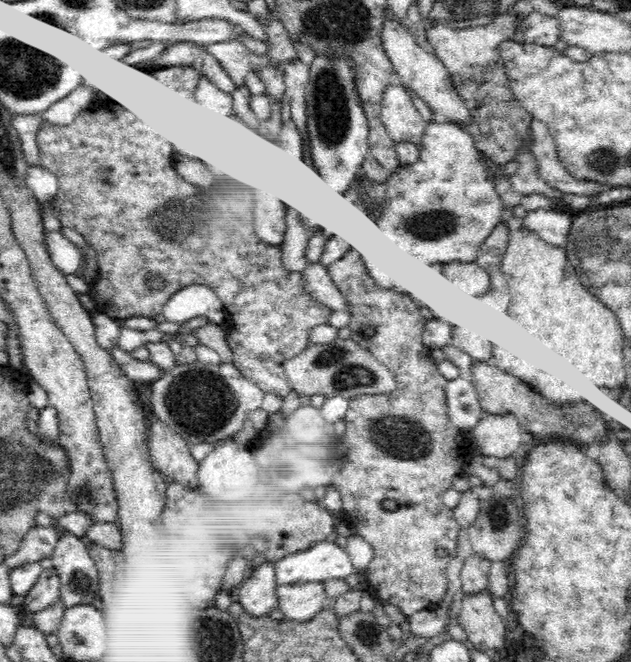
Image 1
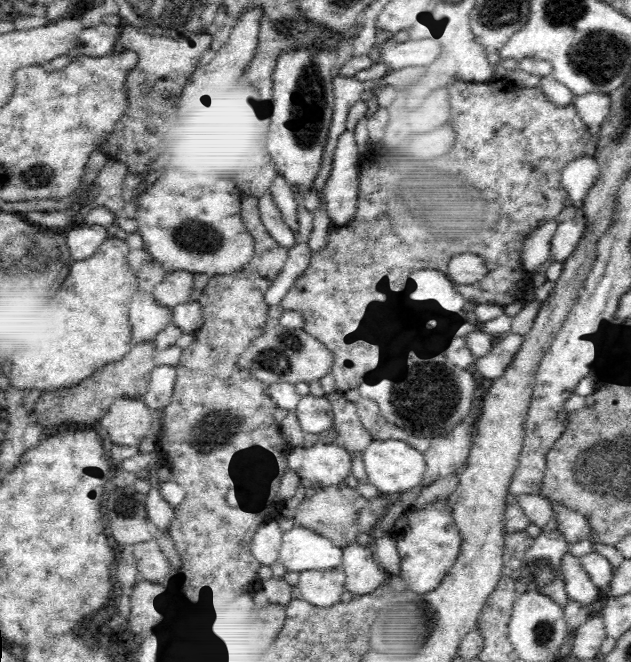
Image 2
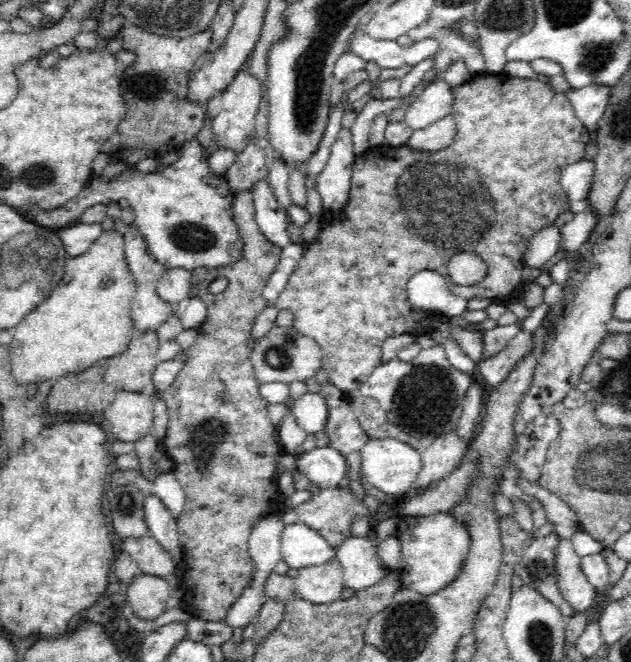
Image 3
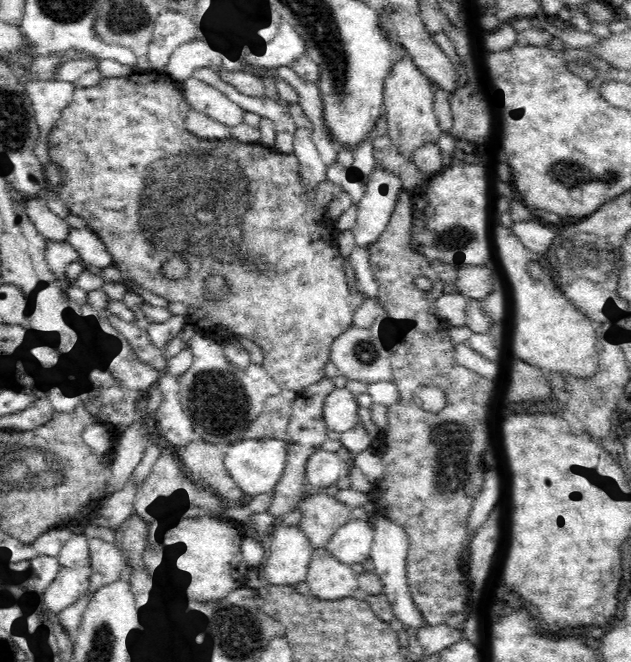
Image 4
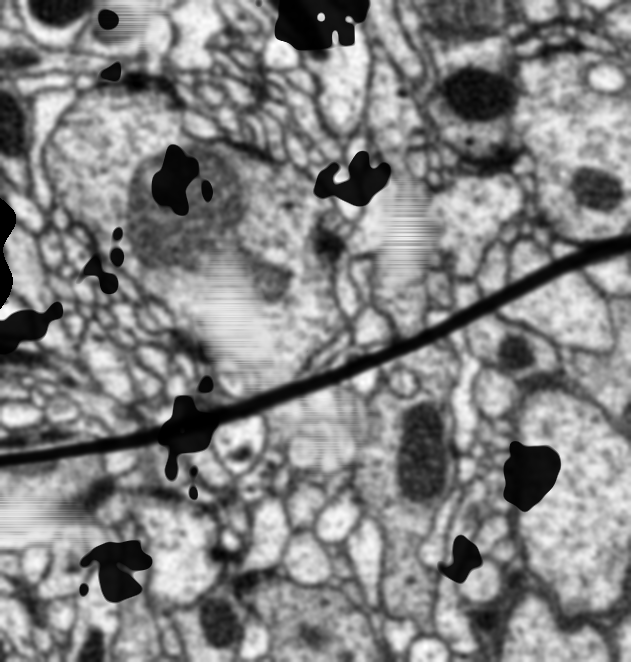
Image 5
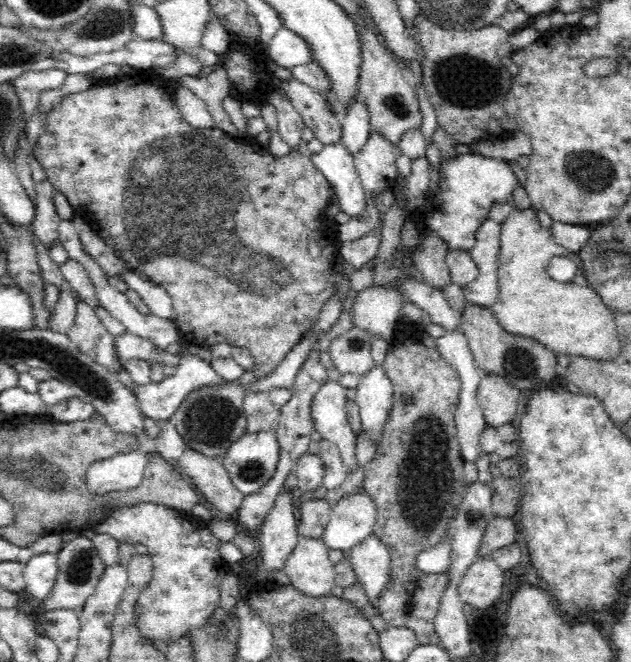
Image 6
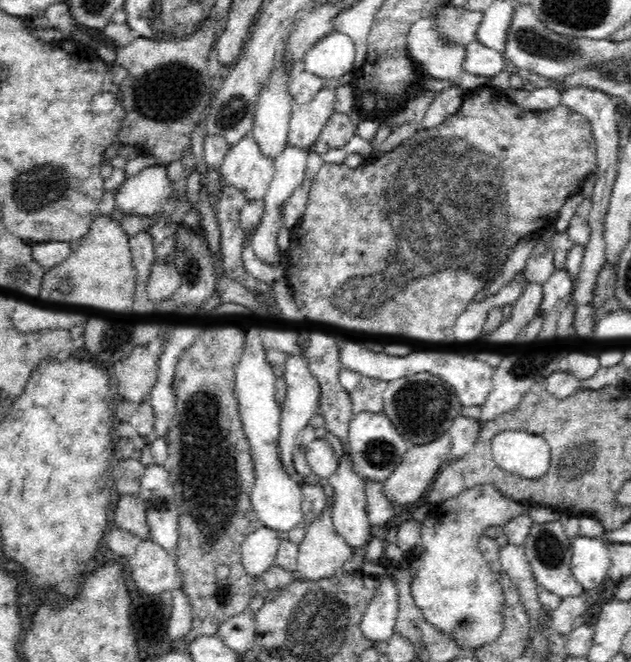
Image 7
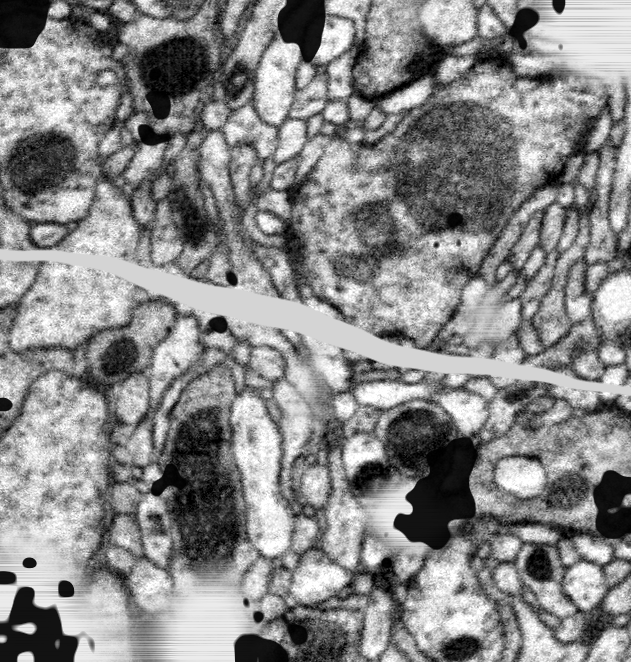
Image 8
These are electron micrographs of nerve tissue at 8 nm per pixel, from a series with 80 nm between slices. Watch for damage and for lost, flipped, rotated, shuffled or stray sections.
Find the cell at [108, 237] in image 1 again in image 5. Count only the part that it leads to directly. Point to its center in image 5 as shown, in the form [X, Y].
[233, 243]

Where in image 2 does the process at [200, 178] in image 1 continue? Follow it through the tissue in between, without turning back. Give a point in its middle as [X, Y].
[440, 139]

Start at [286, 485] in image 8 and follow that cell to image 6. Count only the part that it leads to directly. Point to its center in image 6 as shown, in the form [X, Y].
[330, 415]

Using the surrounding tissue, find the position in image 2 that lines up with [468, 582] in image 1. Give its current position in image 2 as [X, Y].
[159, 576]

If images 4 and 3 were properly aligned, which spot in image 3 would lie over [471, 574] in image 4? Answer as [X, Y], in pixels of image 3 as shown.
[185, 574]

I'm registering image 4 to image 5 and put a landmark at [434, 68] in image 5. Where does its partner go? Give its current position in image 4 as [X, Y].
[457, 58]

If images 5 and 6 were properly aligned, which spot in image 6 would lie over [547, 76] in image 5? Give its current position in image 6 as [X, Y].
[544, 67]

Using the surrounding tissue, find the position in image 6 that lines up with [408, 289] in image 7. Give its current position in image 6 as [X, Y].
[220, 272]

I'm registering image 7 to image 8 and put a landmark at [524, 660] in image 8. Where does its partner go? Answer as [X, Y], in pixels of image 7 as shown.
[527, 641]

